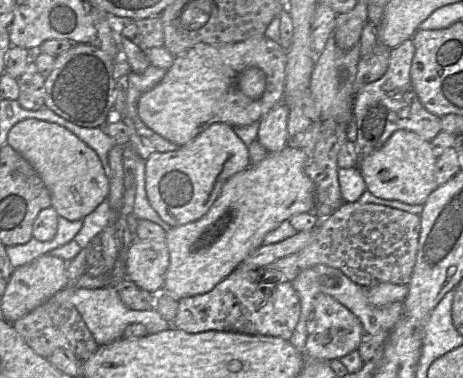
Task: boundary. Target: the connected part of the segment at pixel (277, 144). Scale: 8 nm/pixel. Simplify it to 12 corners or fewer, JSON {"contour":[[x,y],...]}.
{"contour":[[289,107],[261,120],[257,140],[268,151],[287,146]]}

